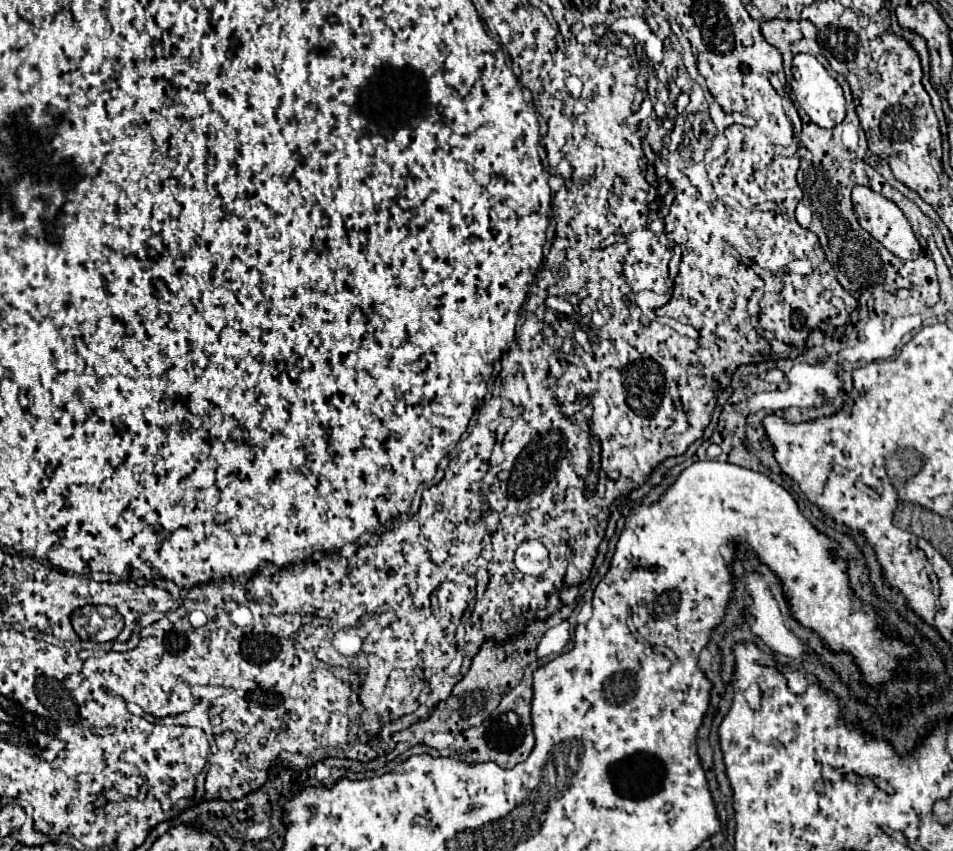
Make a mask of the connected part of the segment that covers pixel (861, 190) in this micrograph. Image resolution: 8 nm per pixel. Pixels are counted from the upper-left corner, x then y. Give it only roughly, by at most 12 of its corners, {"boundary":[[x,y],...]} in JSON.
{"boundary":[[853,188],[859,224],[889,252],[915,260],[921,246],[897,204]]}

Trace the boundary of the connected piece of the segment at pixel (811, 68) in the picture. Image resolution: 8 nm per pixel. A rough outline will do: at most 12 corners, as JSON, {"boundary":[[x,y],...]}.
{"boundary":[[811,54],[793,58],[793,94],[809,118],[845,118],[839,82]]}

